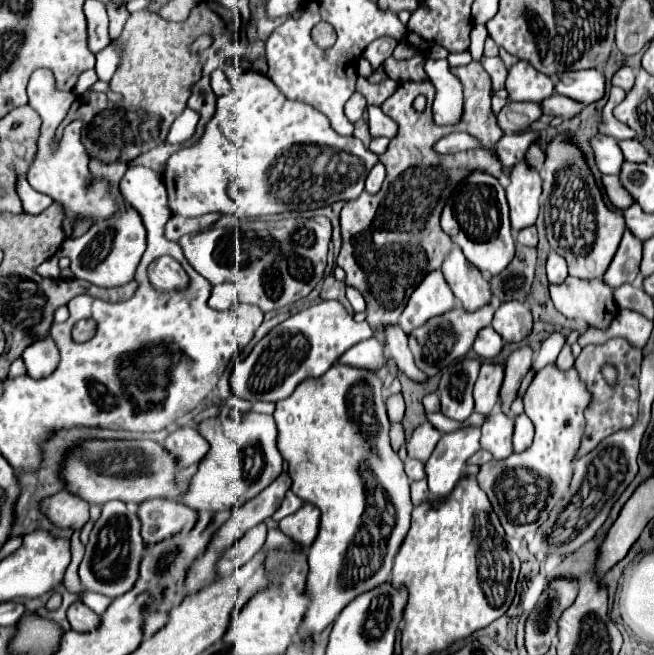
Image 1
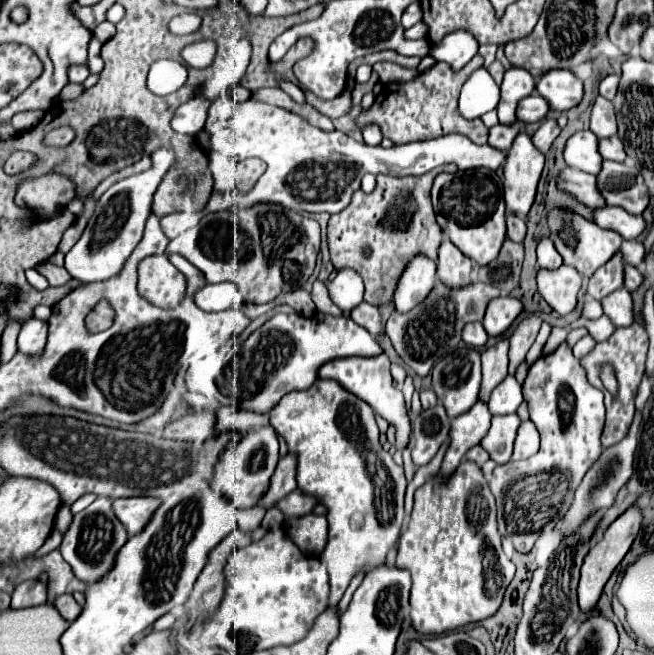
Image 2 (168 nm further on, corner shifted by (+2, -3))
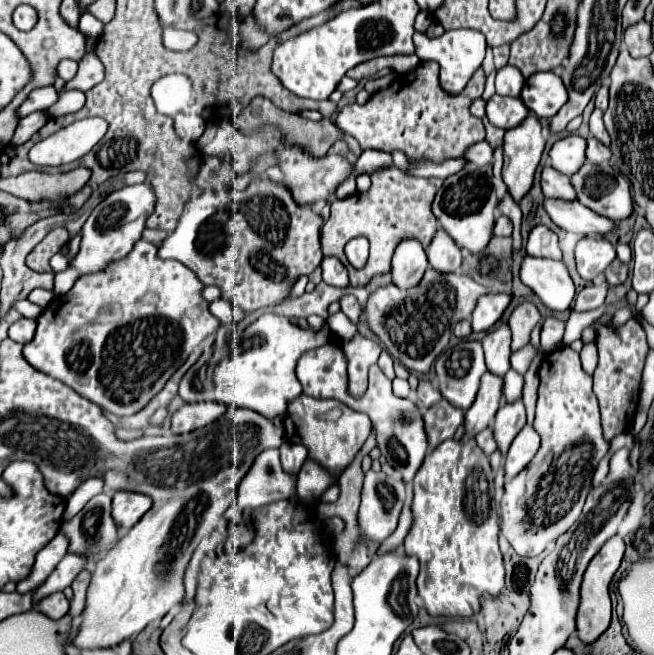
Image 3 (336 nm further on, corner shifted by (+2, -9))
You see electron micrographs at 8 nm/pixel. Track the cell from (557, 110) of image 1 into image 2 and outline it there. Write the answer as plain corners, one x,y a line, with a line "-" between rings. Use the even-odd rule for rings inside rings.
532,93
528,95
526,99
520,99
518,101
518,109
516,109
516,121
518,123
534,123
534,121
540,121
546,117
548,113
548,103
546,99
542,99
538,93

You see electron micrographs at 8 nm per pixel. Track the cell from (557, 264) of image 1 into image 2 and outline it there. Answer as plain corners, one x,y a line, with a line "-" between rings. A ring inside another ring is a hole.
542,237
536,245
536,255
538,255
538,267
554,269
562,265
562,257
554,247
554,241
550,237

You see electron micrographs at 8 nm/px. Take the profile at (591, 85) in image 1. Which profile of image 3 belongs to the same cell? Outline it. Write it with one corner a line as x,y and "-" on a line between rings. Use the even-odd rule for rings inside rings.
546,71
546,73
534,73
532,77
526,79
520,99
526,101
526,107
536,117
552,119
568,101
568,91
556,73

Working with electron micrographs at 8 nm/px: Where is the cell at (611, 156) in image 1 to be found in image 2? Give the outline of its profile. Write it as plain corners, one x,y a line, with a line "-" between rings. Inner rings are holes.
592,131
574,133
564,147
564,161
568,167
598,175
602,157
598,155
598,137

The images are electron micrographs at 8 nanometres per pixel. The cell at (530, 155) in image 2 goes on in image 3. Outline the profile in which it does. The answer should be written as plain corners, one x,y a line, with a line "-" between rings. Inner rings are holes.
534,115
524,119
518,127
508,129
504,135
502,179
516,203
520,203
522,197
532,189
534,173
542,159
544,145
546,139

